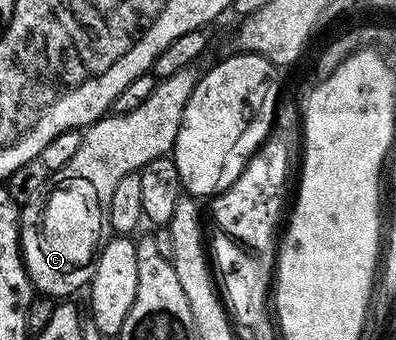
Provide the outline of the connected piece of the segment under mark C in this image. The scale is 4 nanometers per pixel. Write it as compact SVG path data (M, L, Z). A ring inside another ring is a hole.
M193 67L181 68L167 80L158 80L152 94L147 100L140 102L140 106L136 106L136 110L107 114L102 119L95 120L82 132L82 141L76 154L72 154L72 158L68 158L68 162L63 168L49 173L46 185L42 188L40 195L27 207L31 208L27 212L25 209L20 216L22 261L35 293L46 298L51 298L50 296L70 298L73 297L70 296L73 292L78 292L81 288L83 291L94 279L94 266L100 251L98 235L102 232L101 226L98 225L98 219L101 216L103 219L104 206L109 205L112 190L116 190L116 182L120 182L120 178L124 178L124 174L141 170L152 158L165 156L173 149L186 103L194 93L194 87L198 84L199 73L194 71Z

